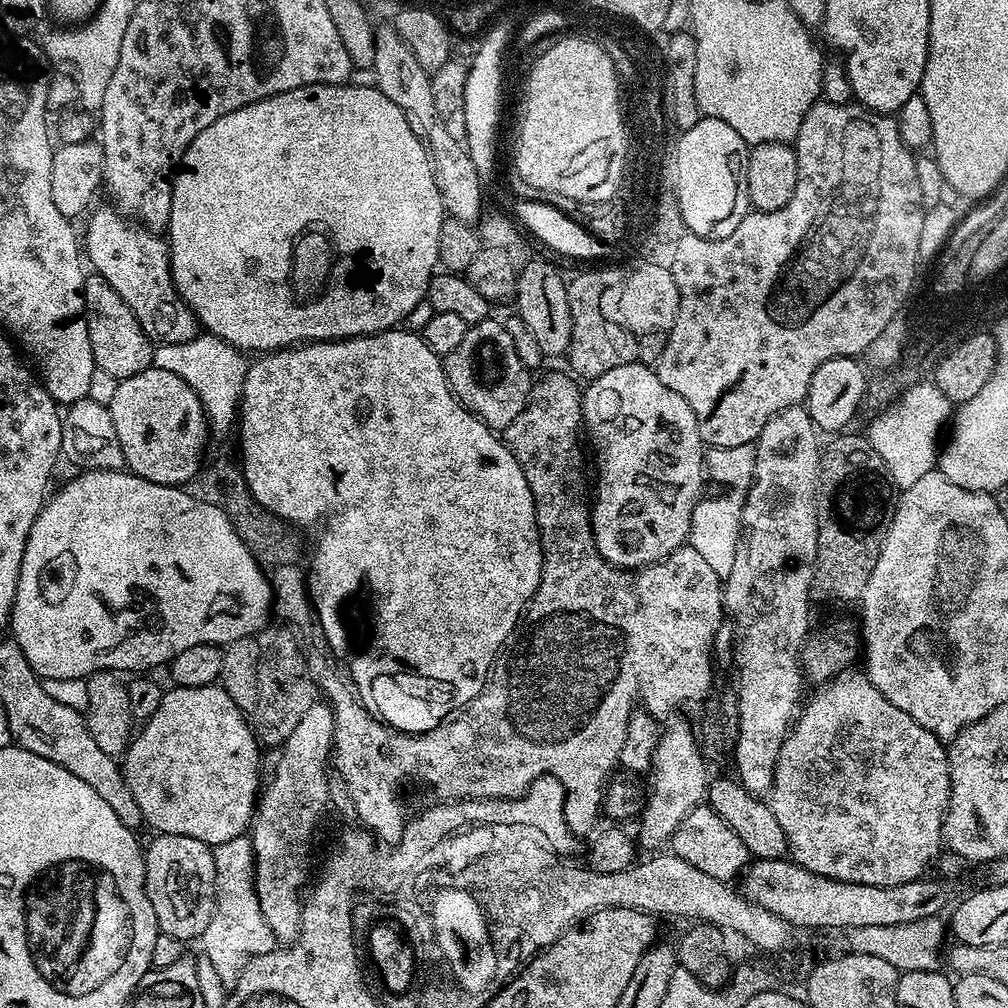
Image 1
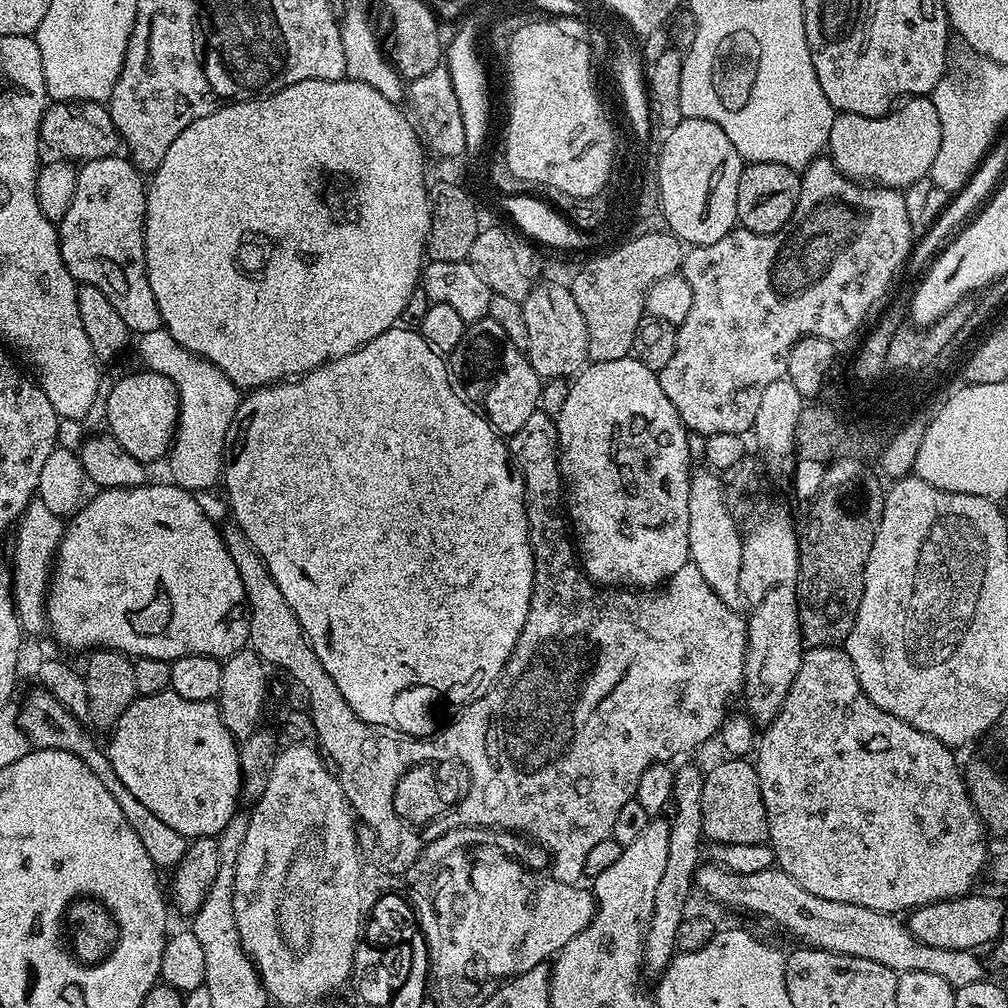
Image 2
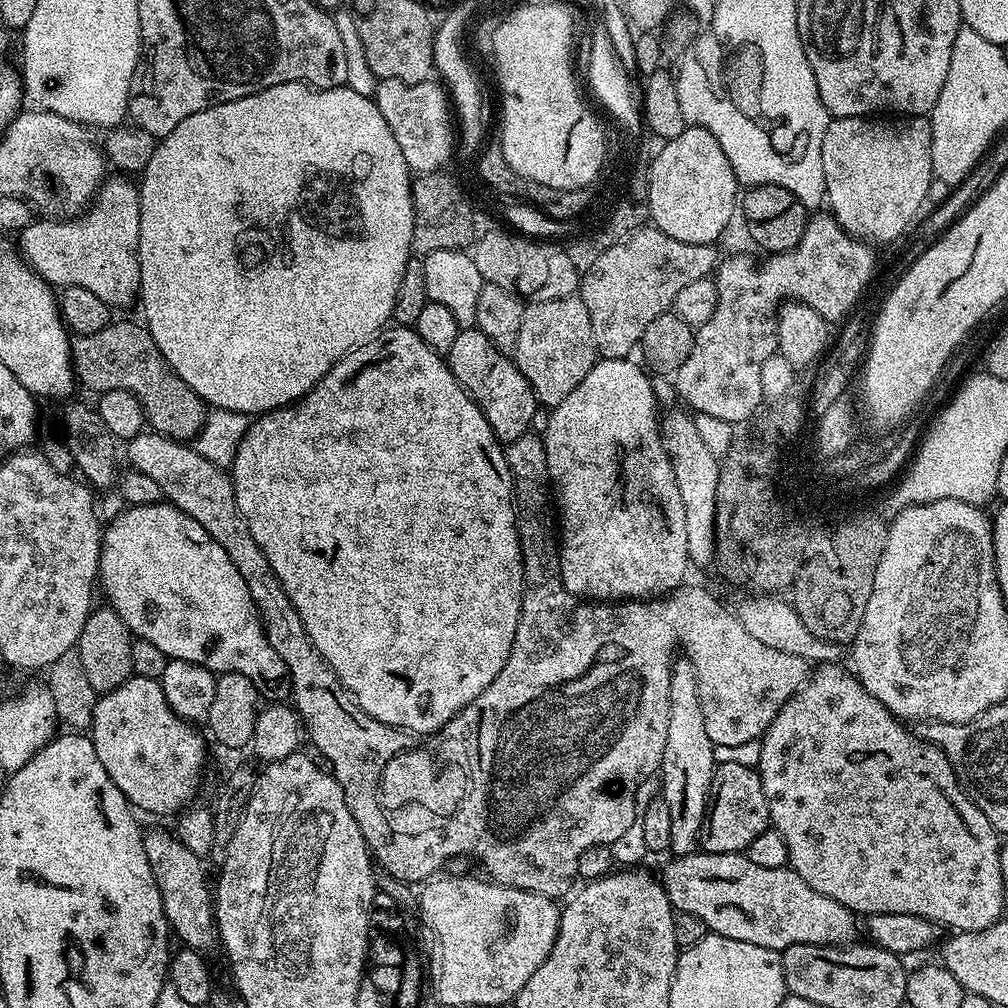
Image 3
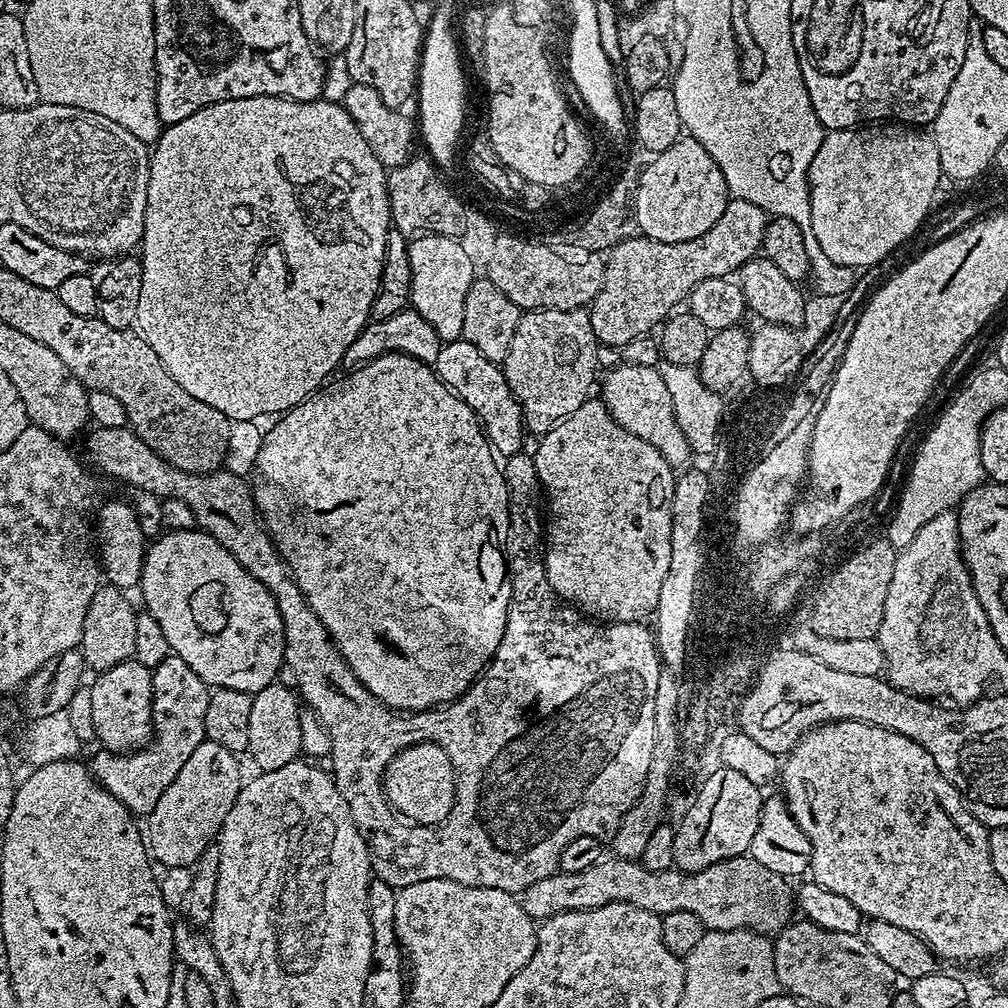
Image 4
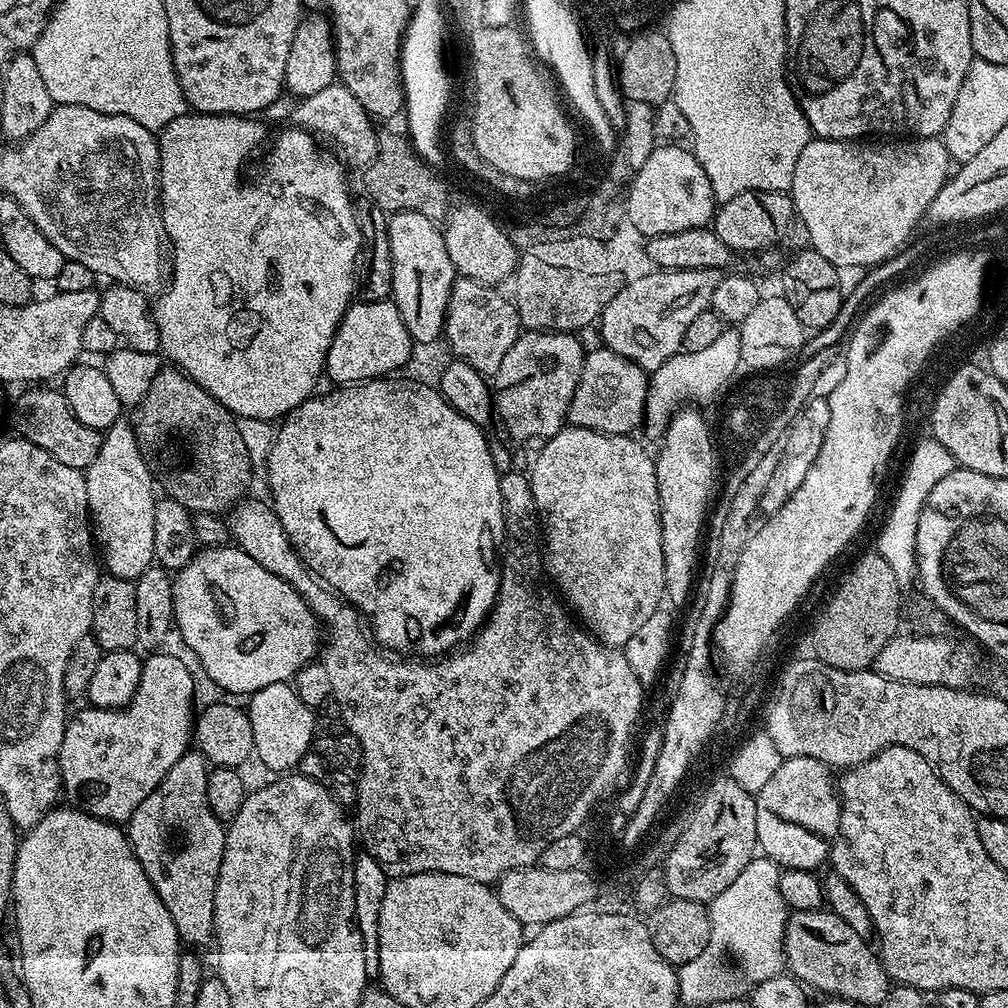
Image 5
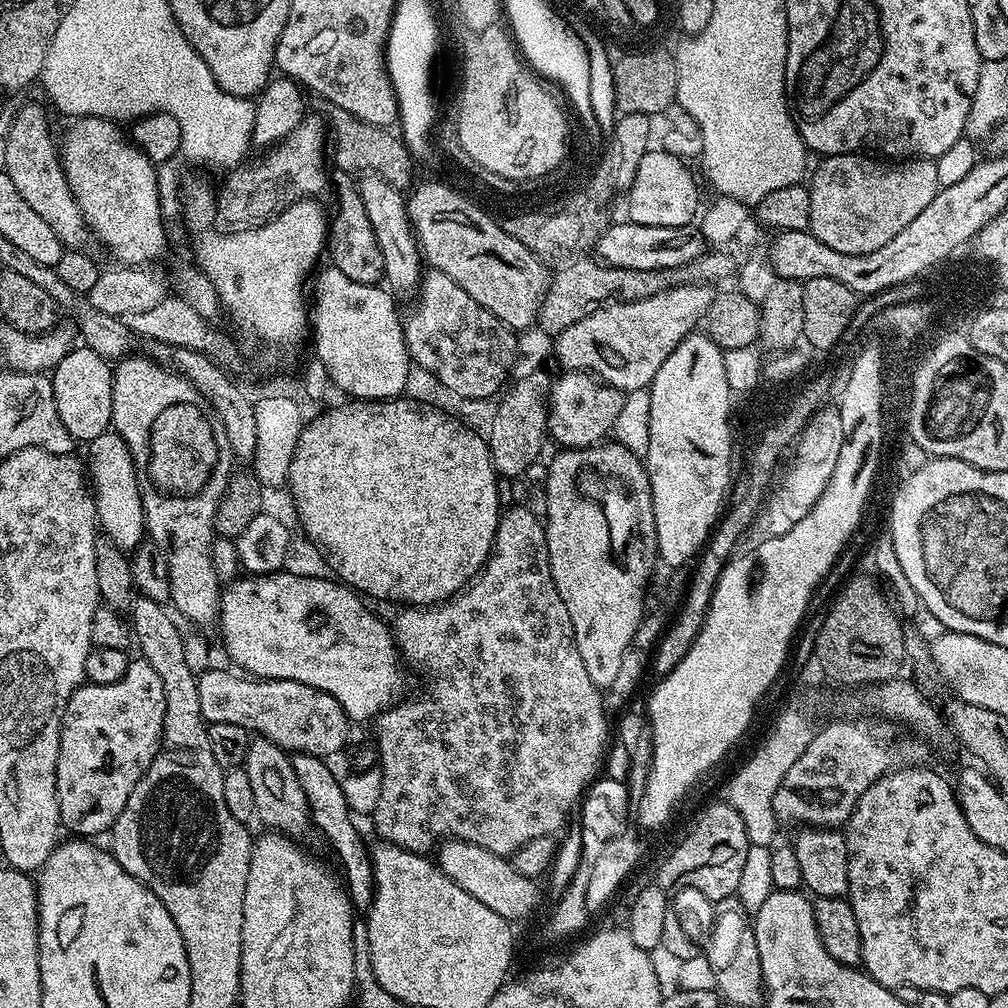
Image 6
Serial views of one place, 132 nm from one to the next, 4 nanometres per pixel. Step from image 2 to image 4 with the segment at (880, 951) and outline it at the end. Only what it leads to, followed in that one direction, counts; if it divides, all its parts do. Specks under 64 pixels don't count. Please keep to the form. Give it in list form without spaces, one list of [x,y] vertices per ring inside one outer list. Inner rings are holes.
[[[750,854],[714,862],[714,866],[706,866],[706,870],[697,872],[681,872],[675,866],[655,872],[646,870],[646,866],[634,860],[609,859],[602,858],[586,870],[578,870],[578,874],[558,870],[550,878],[542,878],[542,882],[534,882],[534,886],[530,886],[522,894],[526,914],[530,914],[532,920],[543,922],[559,912],[590,910],[606,906],[610,902],[626,902],[642,906],[642,910],[650,910],[658,917],[673,914],[675,911],[694,914],[704,923],[705,929],[714,932],[747,928],[750,932],[761,934],[777,934],[794,920],[794,888],[788,885],[791,883],[785,877],[774,874],[774,870],[766,870],[766,866],[762,866],[762,862],[758,862]]]

